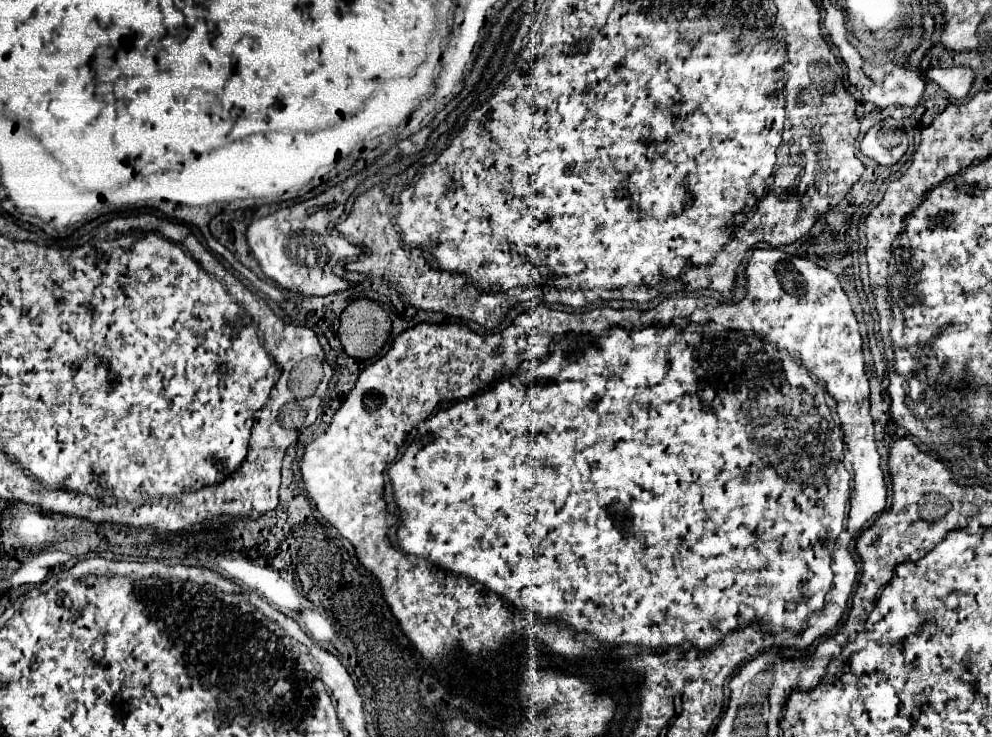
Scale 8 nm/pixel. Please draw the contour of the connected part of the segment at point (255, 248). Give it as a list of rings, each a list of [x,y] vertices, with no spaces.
[[[359,175],[347,177],[329,191],[291,207],[279,209],[267,217],[255,219],[247,227],[245,237],[251,253],[259,261],[261,271],[280,288],[299,291],[303,295],[329,295],[353,285],[345,279],[335,277],[331,269],[339,263],[339,259],[359,255],[359,249],[345,239],[329,239],[331,235],[327,233],[327,225],[341,217],[345,201],[357,187],[357,179],[361,181]]]

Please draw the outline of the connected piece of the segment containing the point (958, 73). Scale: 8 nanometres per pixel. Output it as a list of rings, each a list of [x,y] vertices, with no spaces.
[[[953,67],[953,69],[927,69],[925,77],[937,83],[955,99],[965,99],[969,87],[973,83],[973,71],[967,67]]]

